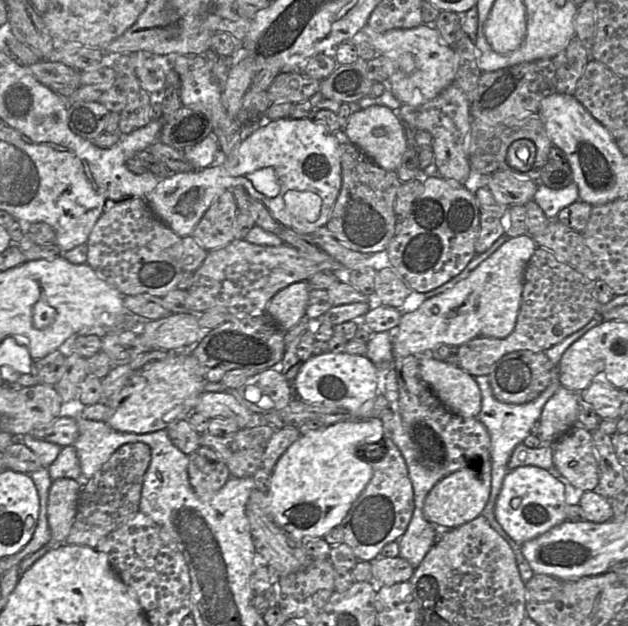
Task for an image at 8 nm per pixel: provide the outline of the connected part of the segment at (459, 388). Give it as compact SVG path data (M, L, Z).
M419 357L419 365L422 379L449 411L464 418L478 416L481 392L474 376L427 357Z

